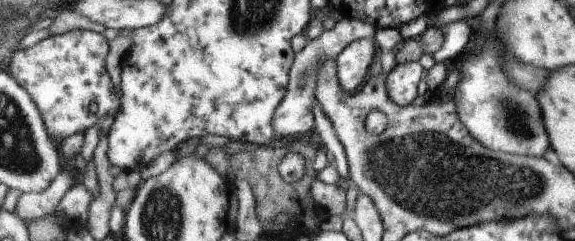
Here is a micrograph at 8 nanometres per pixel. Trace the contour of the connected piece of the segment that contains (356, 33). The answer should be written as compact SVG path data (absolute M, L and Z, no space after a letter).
M344 17L336 26L330 31L325 31L319 39L311 40L307 47L296 53L294 60L294 68L291 71L291 83L288 87L287 95L283 99L282 105L275 109L273 115L273 129L277 136L284 139L289 139L293 135L303 135L307 131L311 131L315 127L315 105L318 101L315 97L315 89L317 89L317 73L319 73L319 65L323 63L323 59L335 60L339 58L339 53L345 47L349 47L351 43L363 38L375 38L378 29L372 24L366 23L362 20L357 20L349 17Z

